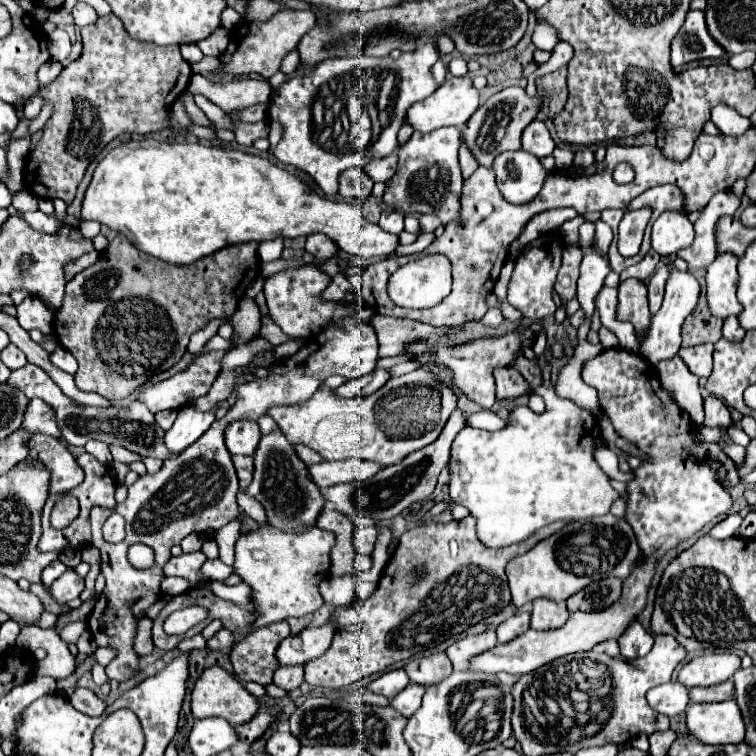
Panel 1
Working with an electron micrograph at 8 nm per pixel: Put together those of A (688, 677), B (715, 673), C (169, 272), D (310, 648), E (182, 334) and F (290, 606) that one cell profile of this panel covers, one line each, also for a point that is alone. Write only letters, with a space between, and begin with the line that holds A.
A B
C E
D
F

